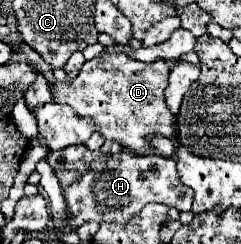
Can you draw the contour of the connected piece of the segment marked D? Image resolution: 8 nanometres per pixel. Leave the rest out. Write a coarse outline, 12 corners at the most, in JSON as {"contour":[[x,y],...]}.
{"contour":[[106,51],[52,97],[146,155],[174,139],[172,61]]}

